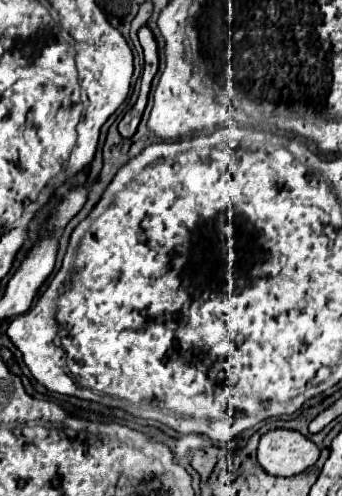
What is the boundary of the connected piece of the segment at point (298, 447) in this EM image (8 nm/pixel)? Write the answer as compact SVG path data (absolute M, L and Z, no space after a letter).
M275 427L267 431L257 449L259 465L269 475L297 475L319 459L321 449L295 429Z

